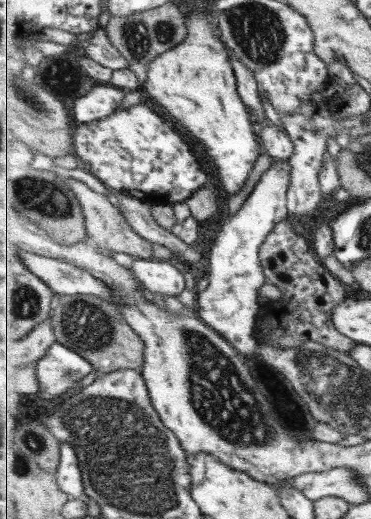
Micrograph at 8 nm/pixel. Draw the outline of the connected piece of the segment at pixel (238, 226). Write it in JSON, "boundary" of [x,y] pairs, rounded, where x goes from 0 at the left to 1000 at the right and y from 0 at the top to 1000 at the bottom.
{"boundary":[[[739,308],[650,401],[625,414],[604,412],[563,491],[563,547],[531,568],[531,611],[601,644],[647,688],[658,688],[658,696],[698,672],[698,657],[687,649],[701,595],[698,566],[720,541],[709,503],[701,501],[701,480],[744,434],[779,418],[774,368],[784,356],[784,335],[782,308]]]}

